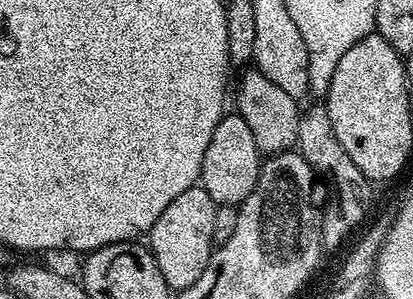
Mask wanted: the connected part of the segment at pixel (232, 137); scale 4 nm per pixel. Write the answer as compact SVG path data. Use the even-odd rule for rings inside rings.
M228 111L220 118L218 127L214 127L214 135L210 135L210 147L206 147L206 155L202 159L199 184L217 205L239 207L250 191L254 191L261 164L262 154L254 143L254 134L250 132L246 119L242 119L239 112Z

